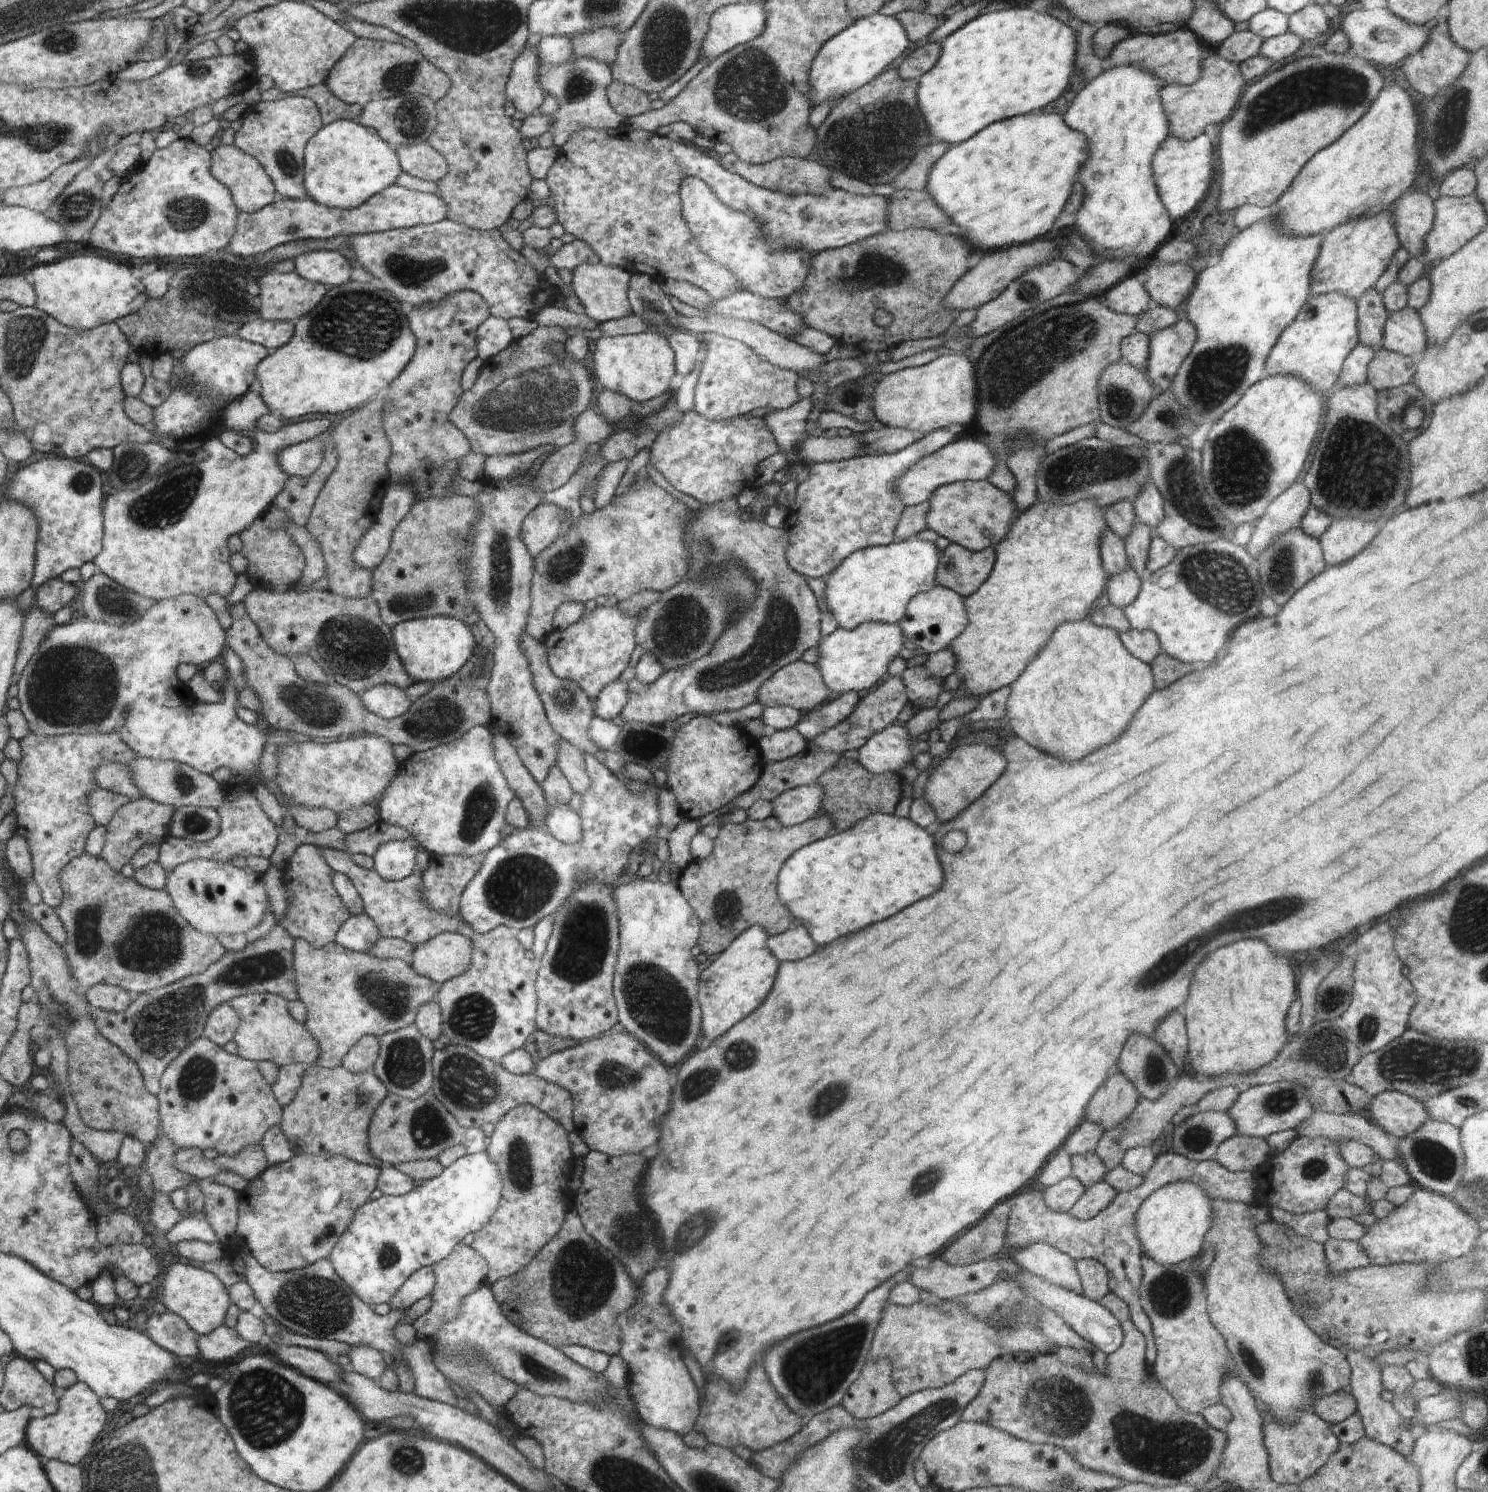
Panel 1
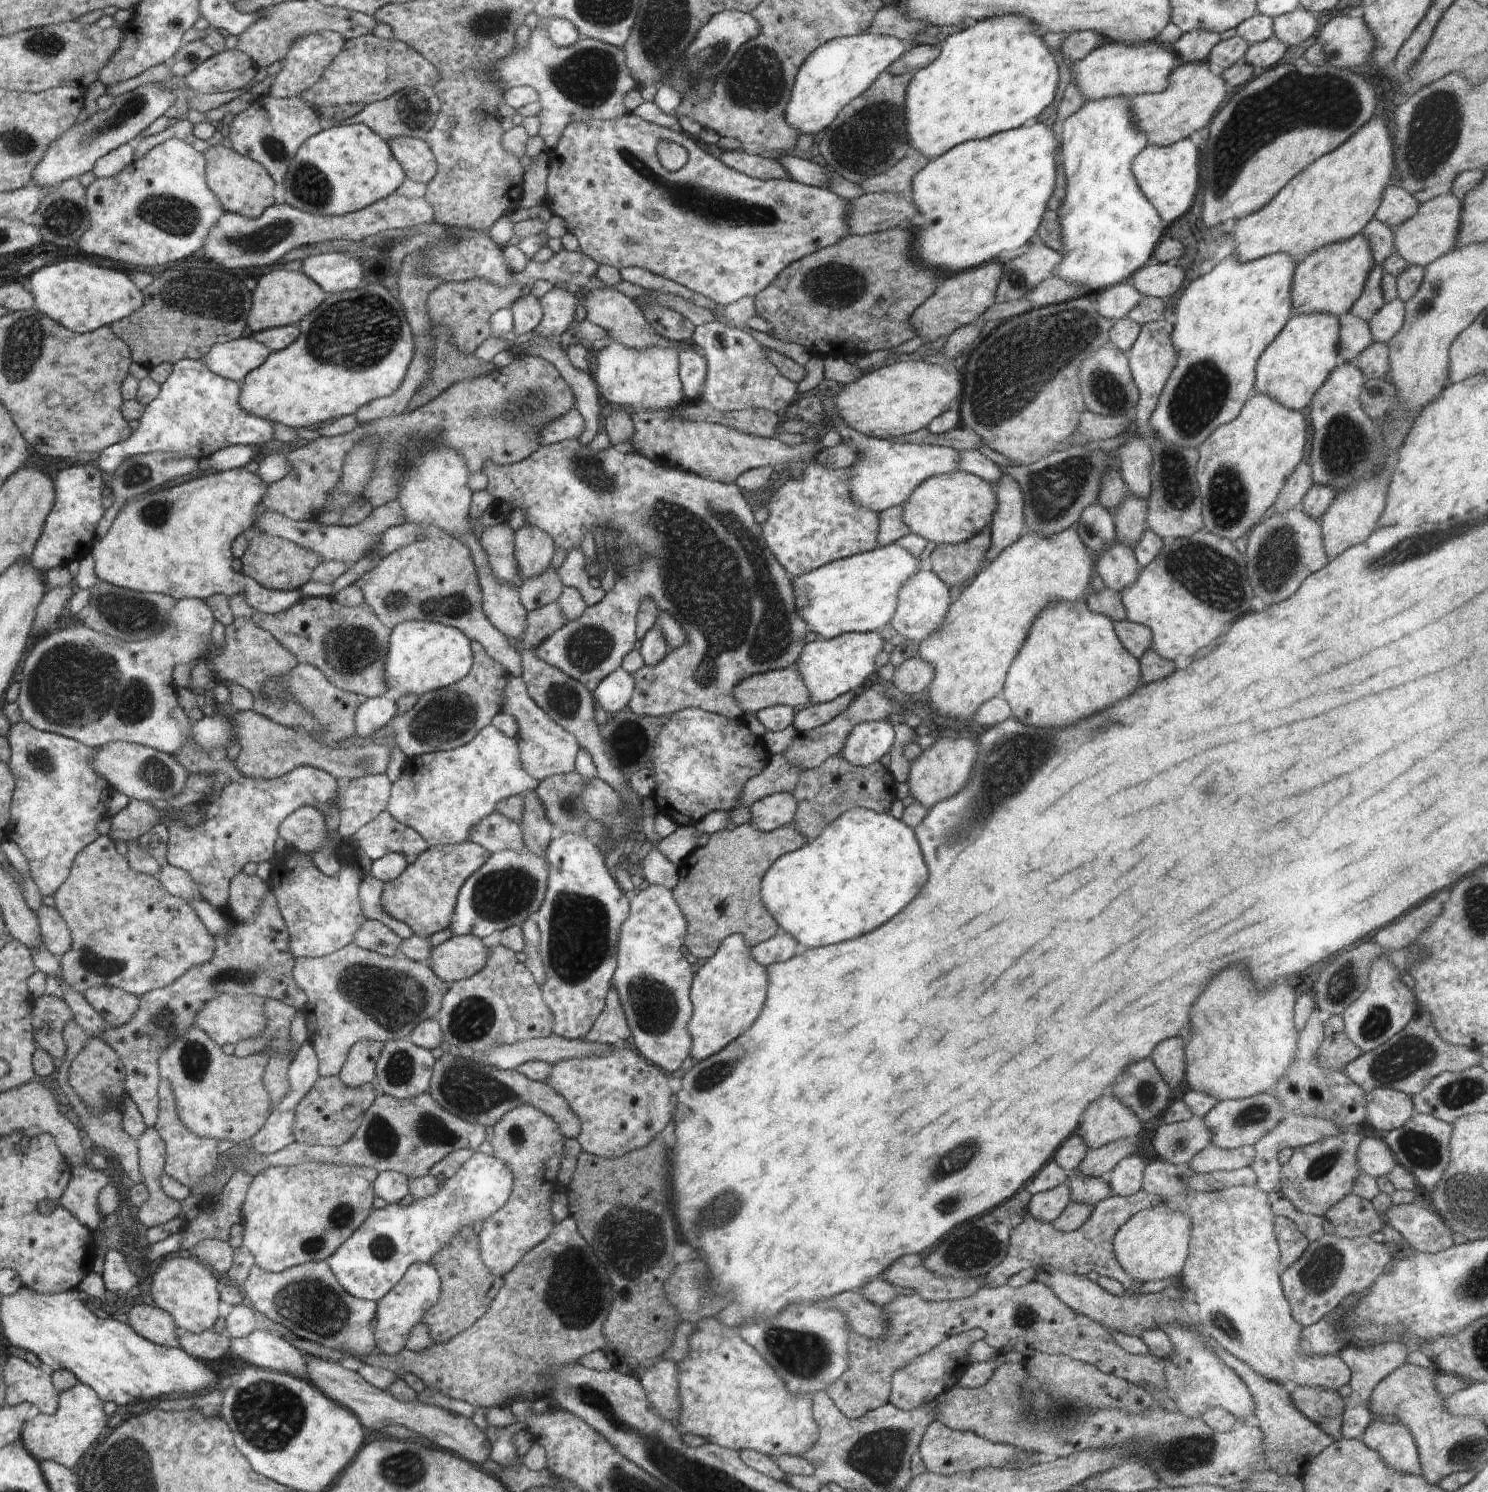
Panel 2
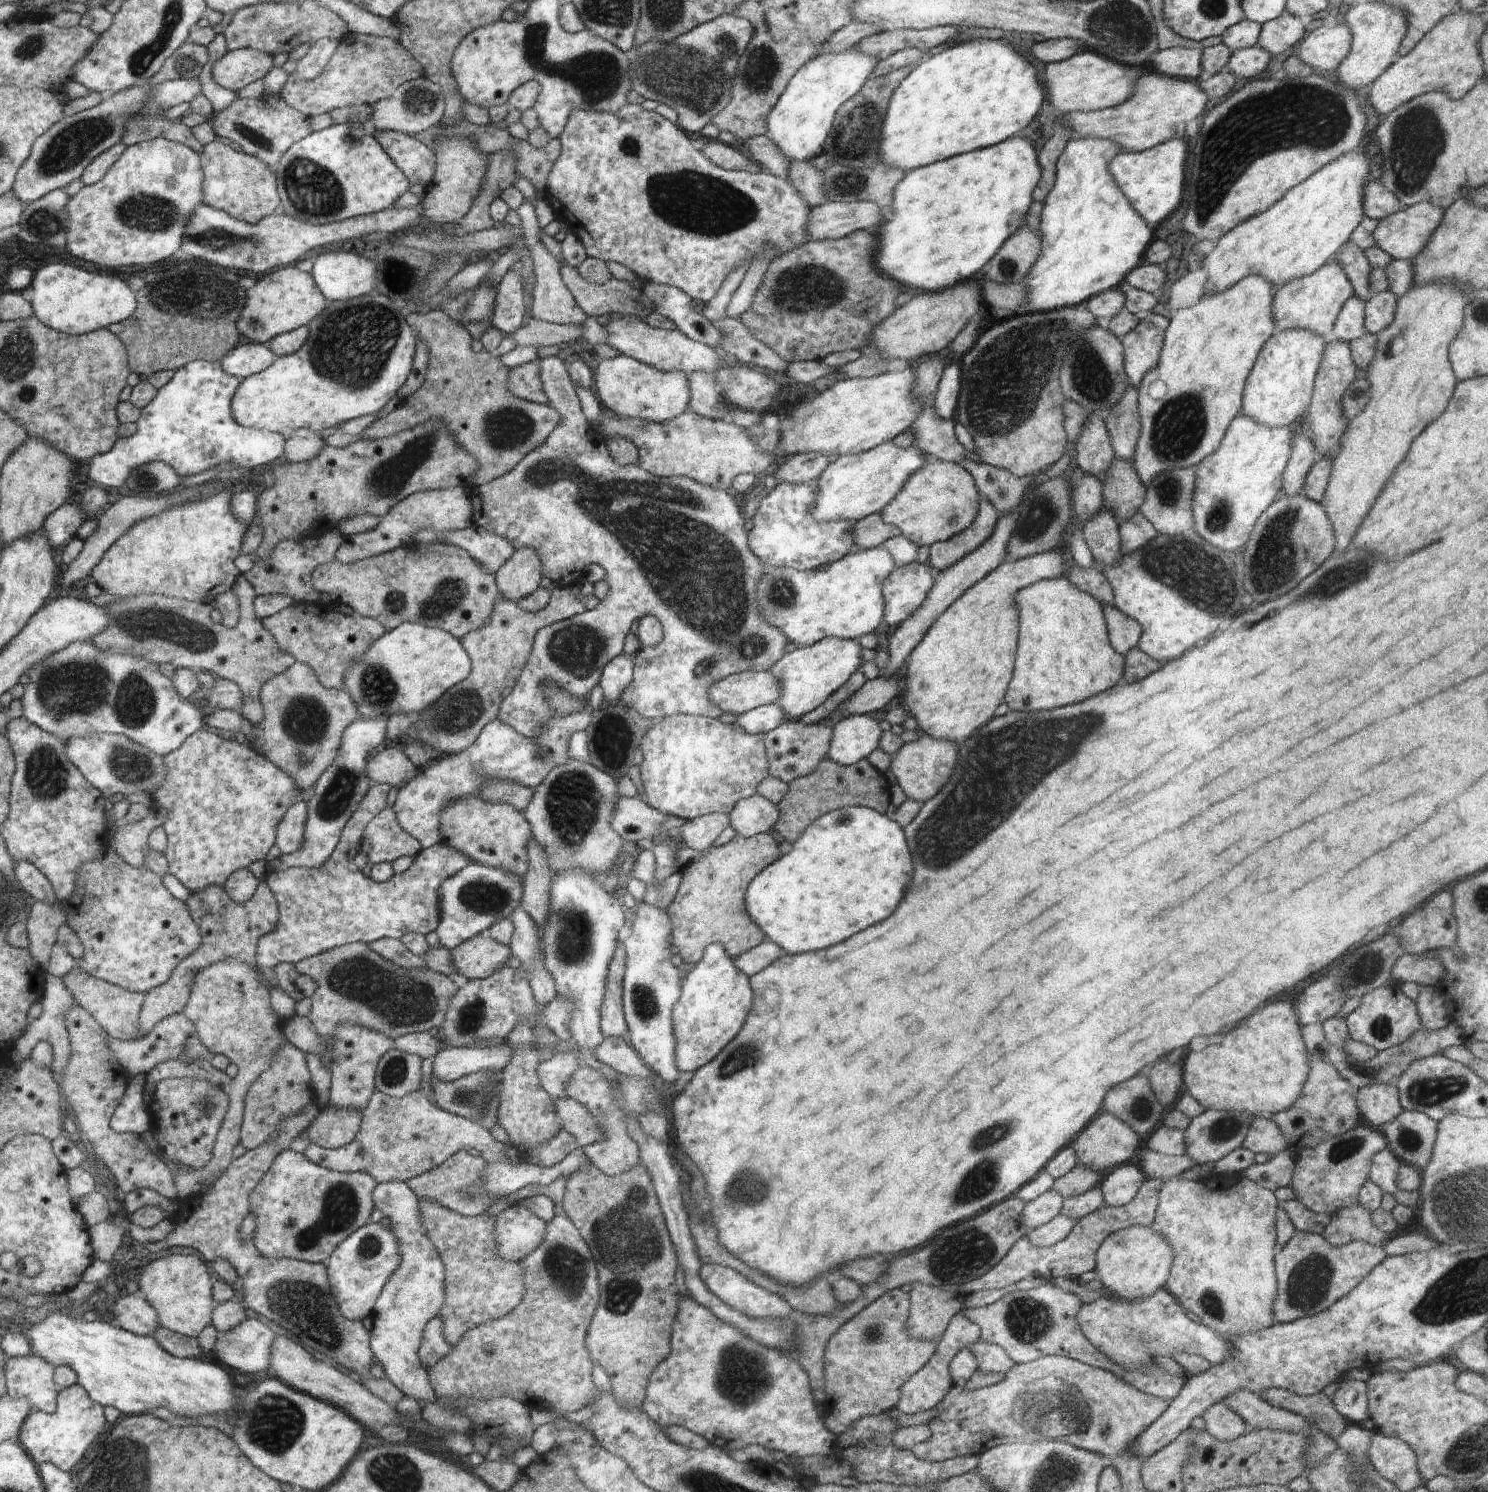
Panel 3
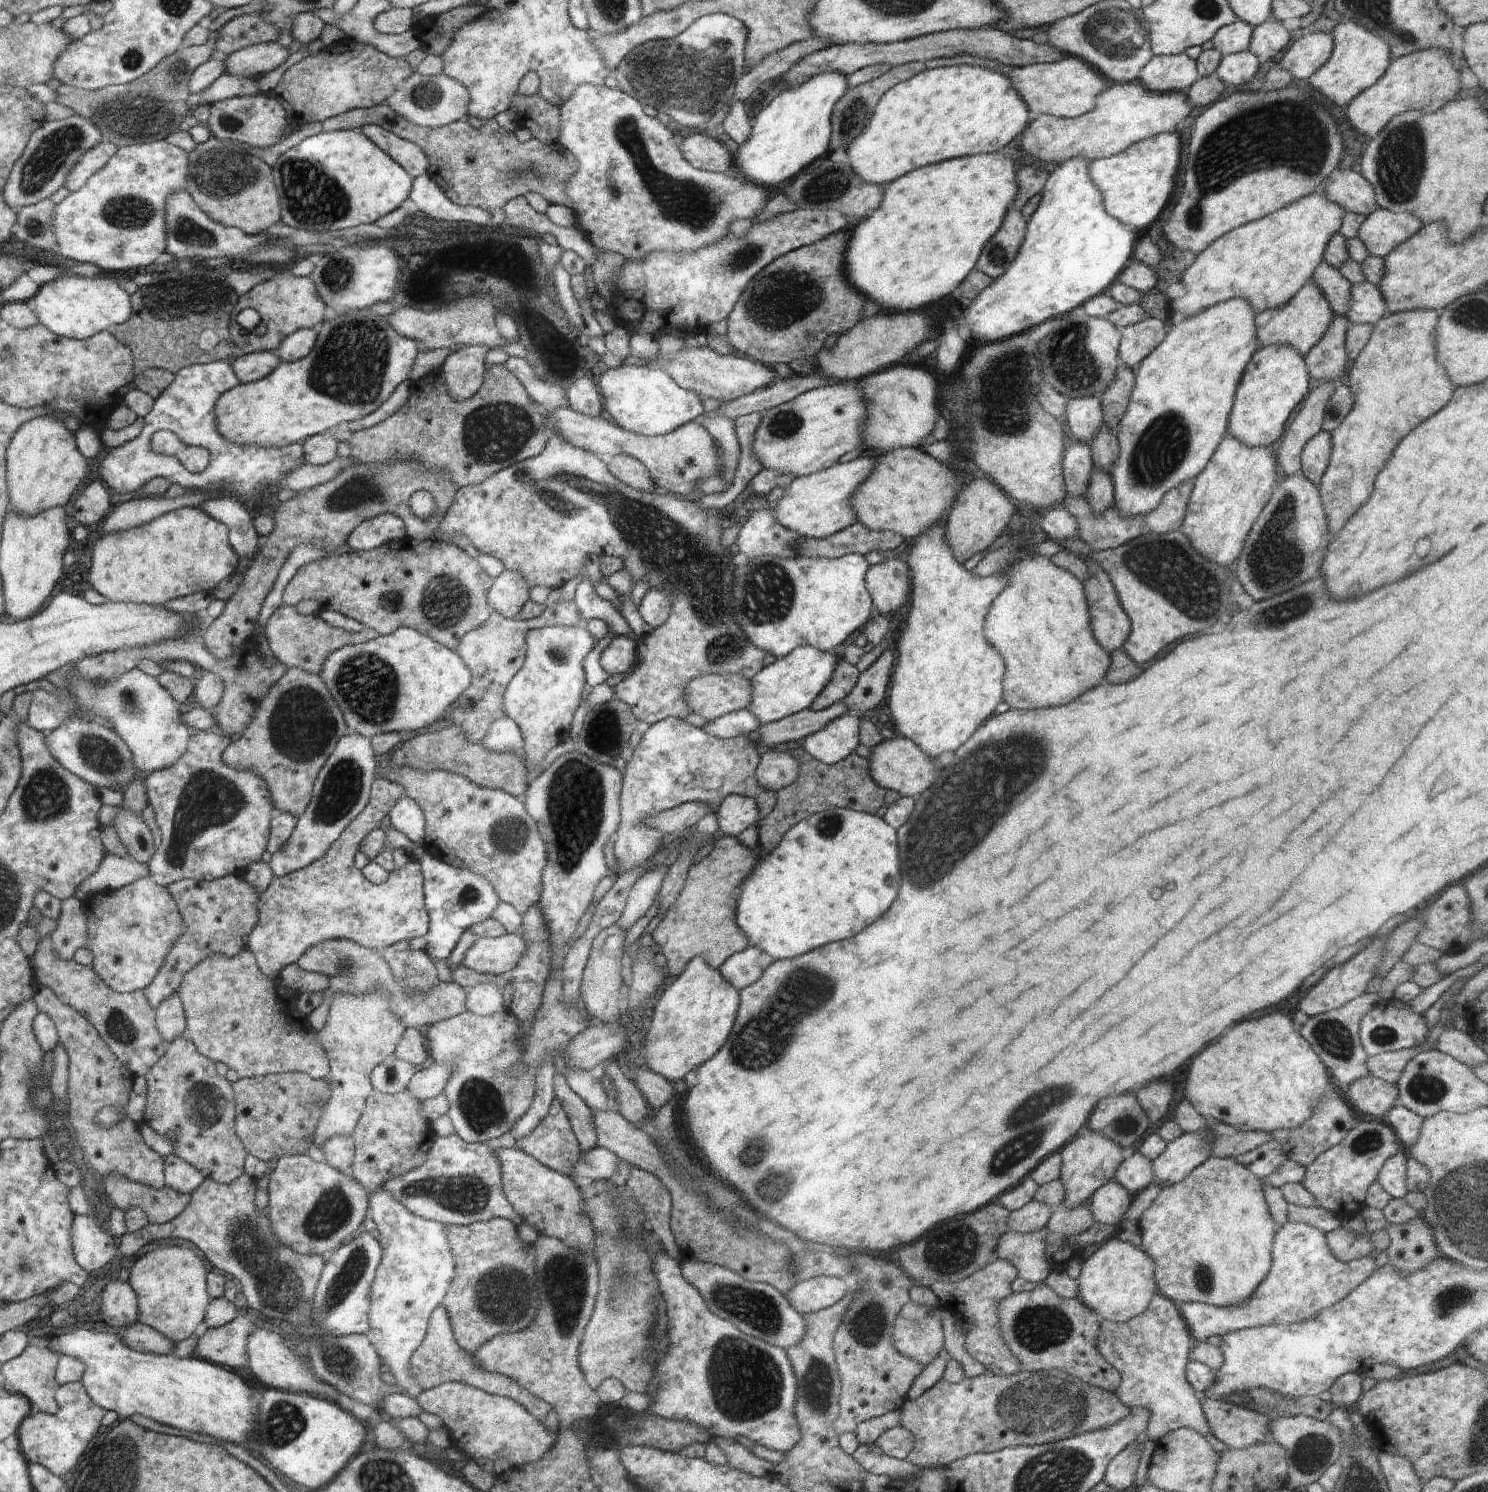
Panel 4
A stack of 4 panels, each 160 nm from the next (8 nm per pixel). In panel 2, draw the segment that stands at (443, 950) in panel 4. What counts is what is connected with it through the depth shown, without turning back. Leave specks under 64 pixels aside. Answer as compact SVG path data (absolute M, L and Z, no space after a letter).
M527 848L524 853L503 850L491 854L486 864L472 873L459 890L449 926L453 936L476 935L482 939L509 926L520 926L542 908L547 892L547 876L545 856L533 855Z

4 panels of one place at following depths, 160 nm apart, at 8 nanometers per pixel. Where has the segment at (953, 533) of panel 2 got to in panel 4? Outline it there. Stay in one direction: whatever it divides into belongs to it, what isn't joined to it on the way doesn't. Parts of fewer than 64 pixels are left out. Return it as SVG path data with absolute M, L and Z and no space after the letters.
M896 447L878 455L867 480L852 493L851 509L855 514L855 520L868 530L894 533L900 540L911 542L914 537L923 533L923 530L929 529L948 514L948 508L955 501L955 494L962 488L946 465L919 447Z

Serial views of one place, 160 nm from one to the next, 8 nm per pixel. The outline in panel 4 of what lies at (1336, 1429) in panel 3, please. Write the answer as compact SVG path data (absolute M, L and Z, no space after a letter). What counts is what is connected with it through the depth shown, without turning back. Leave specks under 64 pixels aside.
M1262 1387L1232 1391L1224 1400L1270 1418L1306 1415L1323 1421L1334 1409L1331 1401L1323 1401L1319 1397L1286 1398L1283 1394Z

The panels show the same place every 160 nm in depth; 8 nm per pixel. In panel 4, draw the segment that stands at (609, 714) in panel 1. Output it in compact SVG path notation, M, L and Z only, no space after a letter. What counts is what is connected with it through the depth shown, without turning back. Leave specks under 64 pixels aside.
M614 635L600 656L600 664L609 675L626 672L638 657L636 640L626 635Z

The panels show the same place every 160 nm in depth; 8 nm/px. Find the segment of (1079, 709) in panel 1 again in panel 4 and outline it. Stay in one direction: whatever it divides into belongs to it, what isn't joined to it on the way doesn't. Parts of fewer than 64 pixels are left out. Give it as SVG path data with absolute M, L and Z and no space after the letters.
M1027 553L1018 558L1016 562L1012 562L1006 572L1010 574L1009 583L1007 587L995 598L994 602L990 605L988 615L985 616L983 632L986 640L992 644L1001 657L1004 659L1005 671L1003 676L1003 698L1004 702L1008 704L1010 709L1018 710L1034 710L1036 708L1048 708L1048 706L1064 706L1068 702L1072 702L1078 694L1082 694L1084 690L1092 688L1102 676L1105 676L1110 664L1110 655L1102 648L1093 635L1092 630L1092 616L1090 616L1088 603L1086 600L1085 590L1083 584L1067 570L1062 567L1056 566L1050 558L1045 555L1036 553Z

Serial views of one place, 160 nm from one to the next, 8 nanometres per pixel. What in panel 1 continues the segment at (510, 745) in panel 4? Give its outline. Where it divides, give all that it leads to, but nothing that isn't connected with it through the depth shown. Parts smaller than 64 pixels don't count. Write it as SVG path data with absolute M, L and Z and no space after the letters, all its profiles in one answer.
M480 726L468 730L468 733L464 734L462 738L454 738L448 744L439 745L435 748L412 754L410 758L402 762L402 766L400 766L395 780L392 781L387 793L380 798L378 814L381 821L410 832L412 839L430 855L438 854L438 856L442 856L442 854L448 854L448 856L466 856L466 858L472 858L472 856L478 856L478 854L486 854L491 849L495 849L496 846L501 845L504 836L504 826L507 825L507 808L516 798L516 794L512 791L510 784L507 782L507 778L504 778L503 770L500 770L499 764L496 762L494 744L492 742L494 742L494 736L492 736L491 726Z

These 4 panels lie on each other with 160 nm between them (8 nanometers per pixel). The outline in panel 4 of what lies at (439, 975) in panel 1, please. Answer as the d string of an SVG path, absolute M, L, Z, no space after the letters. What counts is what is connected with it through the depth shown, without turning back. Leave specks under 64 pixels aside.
M520 932L478 939L466 952L463 965L482 974L508 976L527 950Z

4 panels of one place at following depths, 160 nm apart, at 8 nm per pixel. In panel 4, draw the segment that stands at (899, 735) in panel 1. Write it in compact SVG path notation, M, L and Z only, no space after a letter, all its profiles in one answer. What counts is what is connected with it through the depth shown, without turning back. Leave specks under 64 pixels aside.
M842 713L820 730L804 737L803 749L817 761L834 765L856 752L859 742L859 720L856 714Z

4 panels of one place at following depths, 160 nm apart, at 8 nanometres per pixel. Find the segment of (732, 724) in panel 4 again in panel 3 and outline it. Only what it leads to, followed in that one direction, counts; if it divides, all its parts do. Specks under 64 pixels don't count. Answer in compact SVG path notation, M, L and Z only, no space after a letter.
M770 703L738 715L734 725L742 727L751 735L766 734L768 731L773 731L782 720L786 720L784 711L778 703Z

